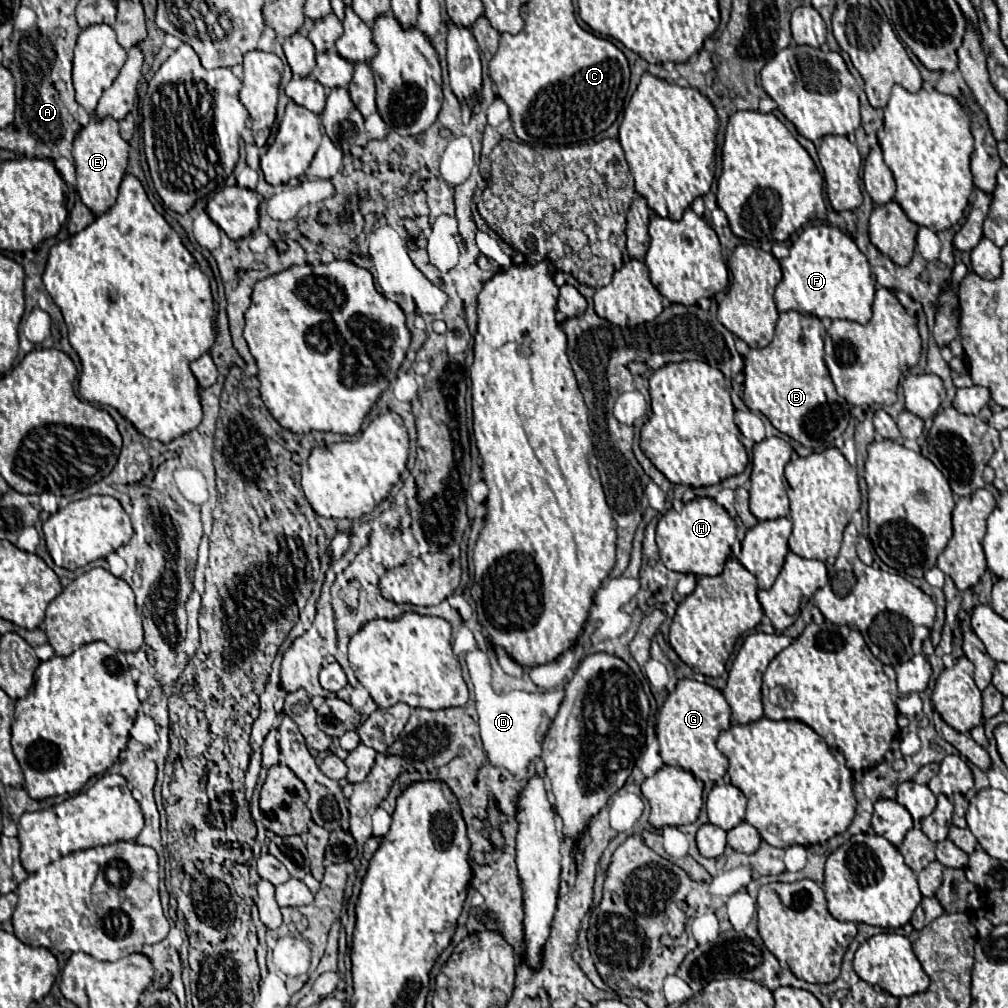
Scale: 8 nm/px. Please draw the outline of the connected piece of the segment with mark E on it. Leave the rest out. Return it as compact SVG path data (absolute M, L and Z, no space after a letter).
M92 116L90 124L78 132L72 156L76 162L76 190L80 200L94 216L98 216L98 212L106 212L106 208L112 208L118 198L118 184L122 184L122 176L126 176L128 168L128 142L122 140L118 122L112 118L96 120L96 116Z

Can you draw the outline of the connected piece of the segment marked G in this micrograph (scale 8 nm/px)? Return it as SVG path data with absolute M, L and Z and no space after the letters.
M680 680L658 714L656 736L660 742L660 758L668 766L692 772L702 782L718 782L728 770L726 756L716 748L718 736L726 728L730 728L730 706L722 692L704 682Z

